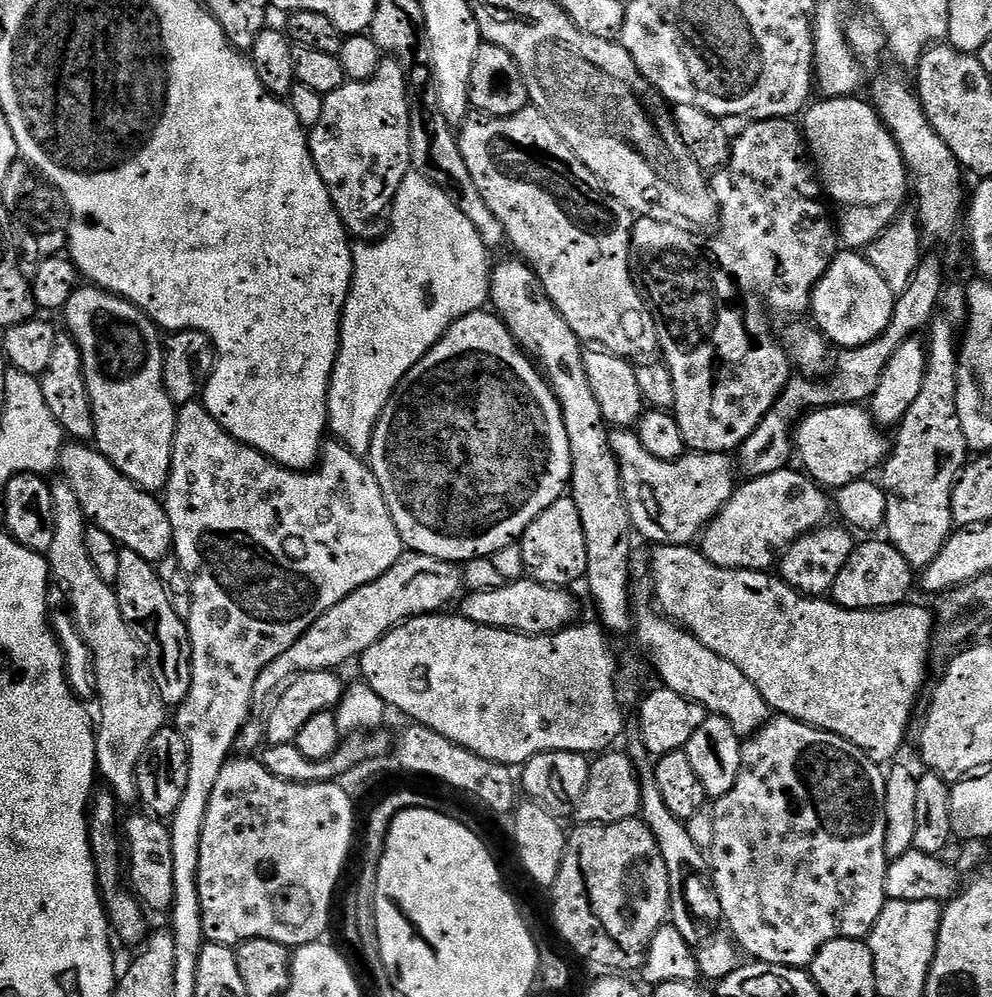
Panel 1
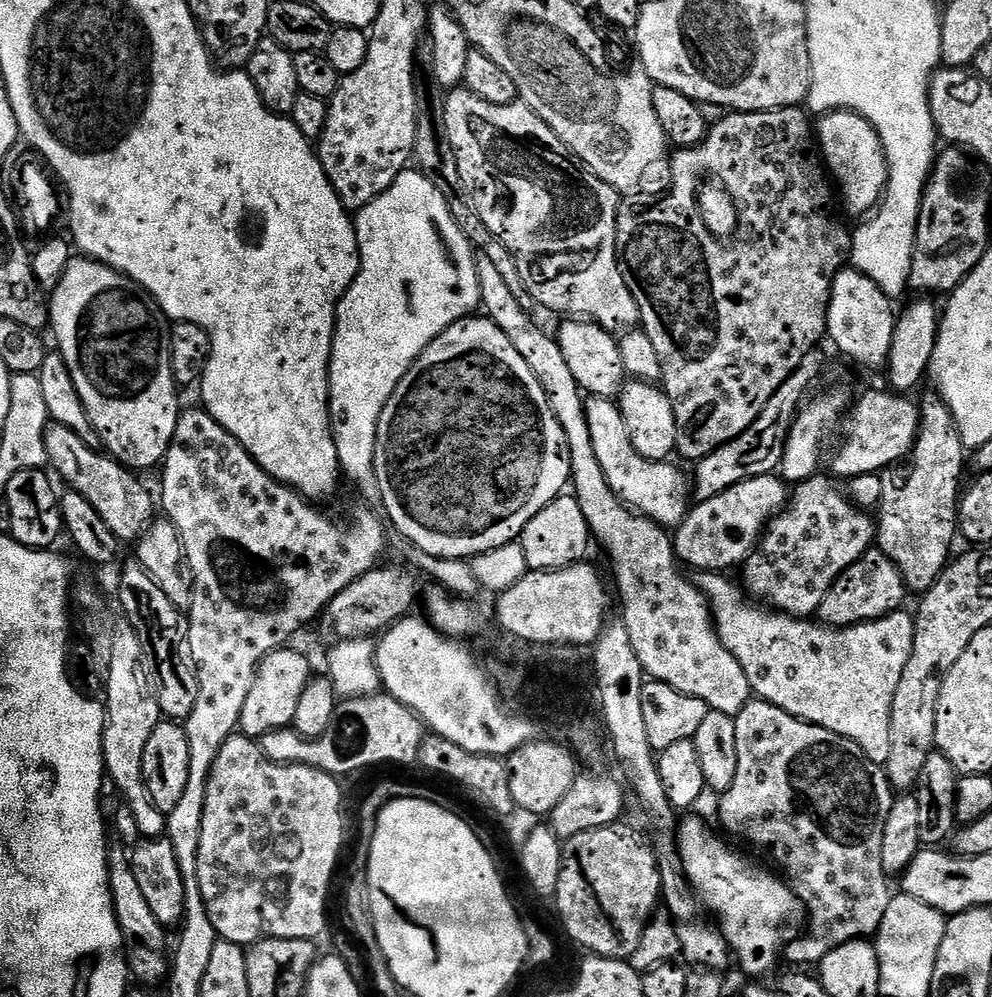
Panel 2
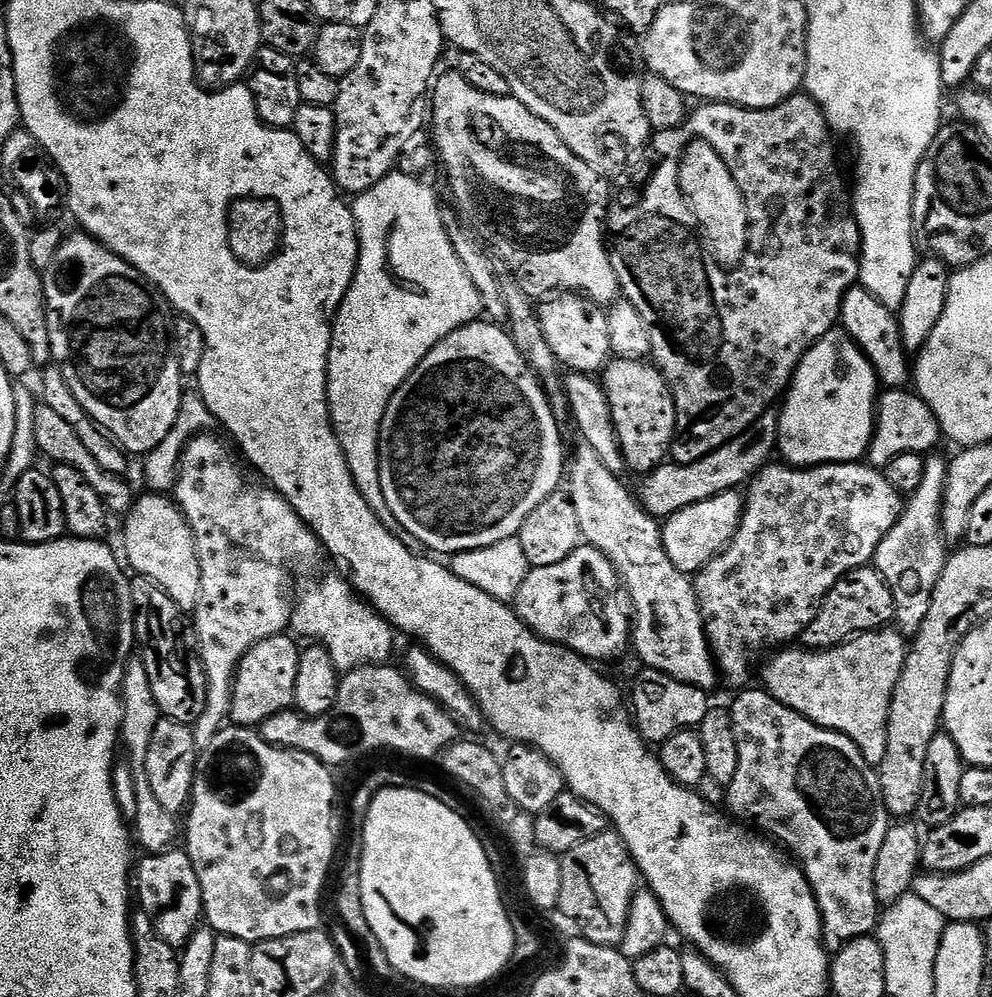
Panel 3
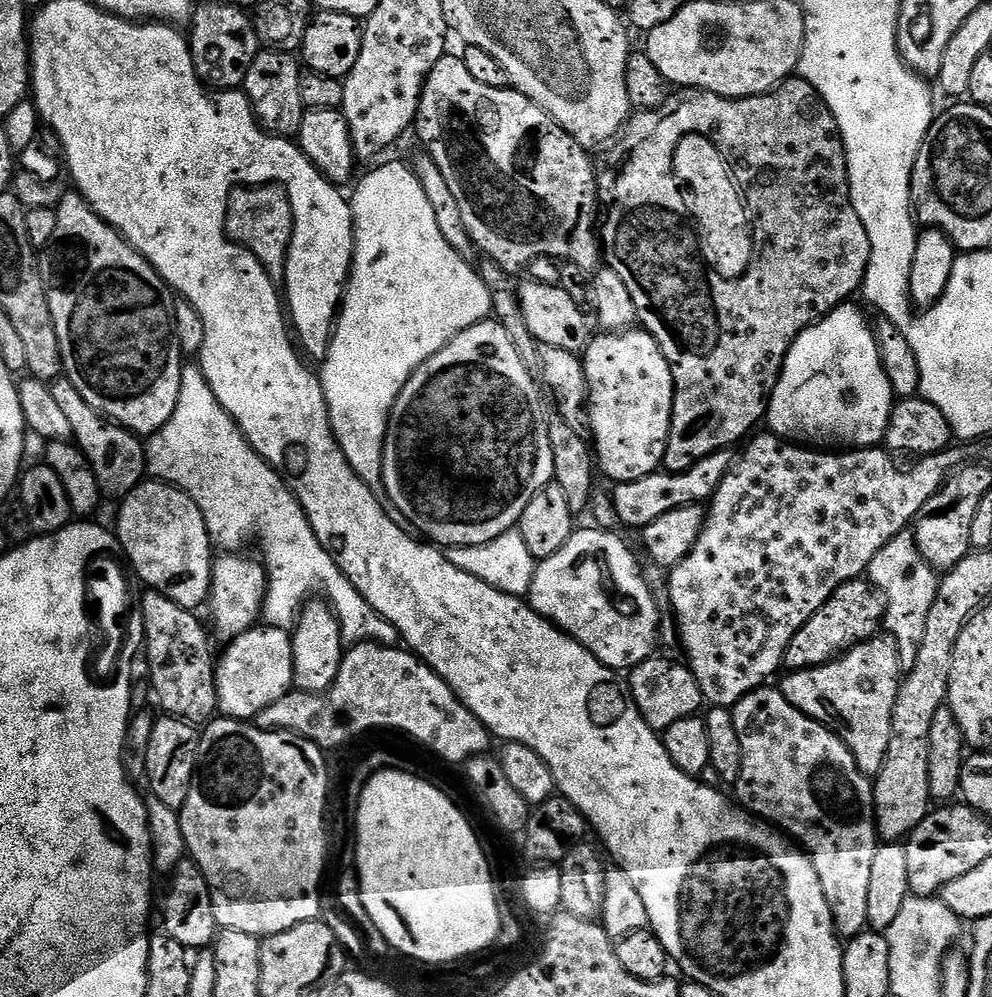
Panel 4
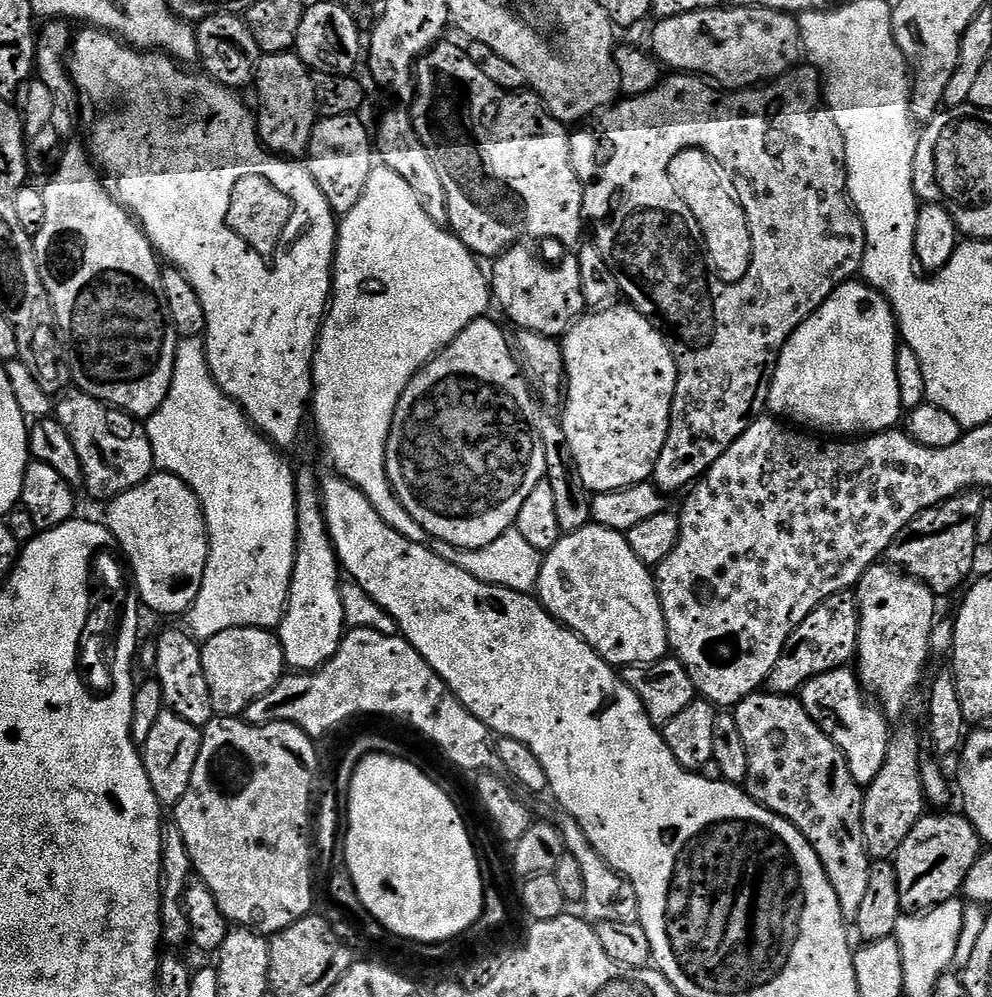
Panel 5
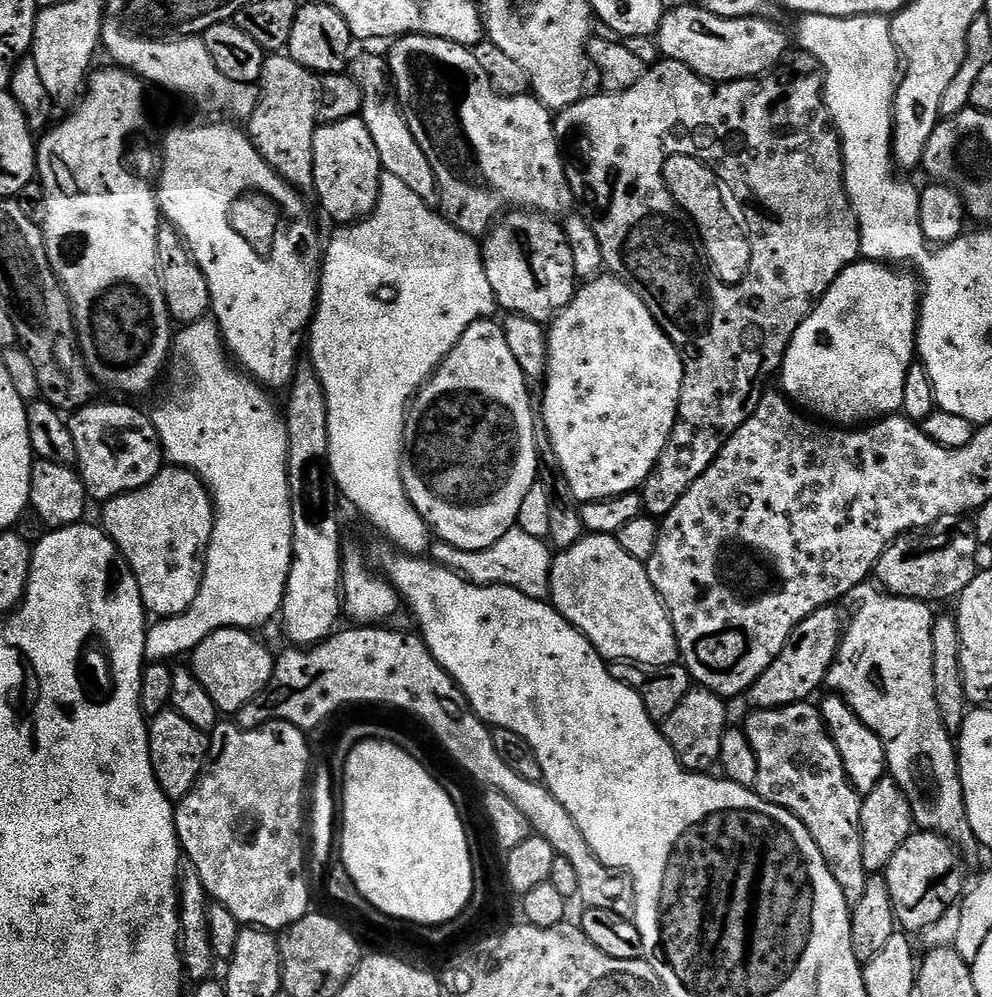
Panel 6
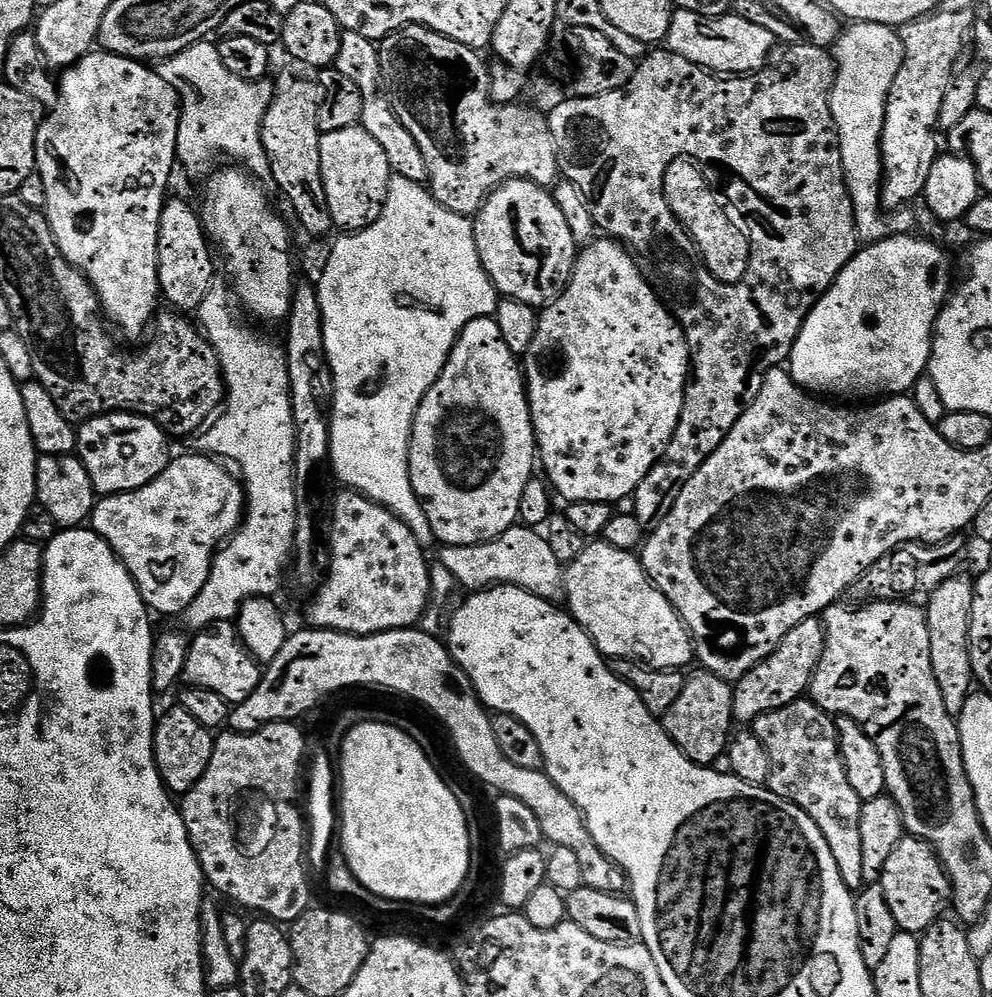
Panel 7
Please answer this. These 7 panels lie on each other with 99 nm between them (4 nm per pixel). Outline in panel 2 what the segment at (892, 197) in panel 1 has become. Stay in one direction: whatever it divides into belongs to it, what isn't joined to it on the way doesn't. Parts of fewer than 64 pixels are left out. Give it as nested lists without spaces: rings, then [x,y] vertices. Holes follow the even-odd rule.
[[[829,112],[819,120],[814,128],[818,151],[835,187],[838,192],[840,187],[844,195],[845,206],[856,216],[871,213],[883,200],[888,186],[888,159],[879,134],[871,122],[856,112]]]

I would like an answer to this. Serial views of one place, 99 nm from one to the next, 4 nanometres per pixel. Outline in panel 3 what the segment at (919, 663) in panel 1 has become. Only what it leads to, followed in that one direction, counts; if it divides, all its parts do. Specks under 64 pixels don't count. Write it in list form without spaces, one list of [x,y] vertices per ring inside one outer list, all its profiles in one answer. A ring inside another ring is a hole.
[[[888,626],[874,632],[864,632],[836,648],[809,650],[803,646],[788,646],[777,651],[777,656],[765,666],[762,688],[790,710],[803,714],[810,722],[829,728],[832,732],[841,732],[850,738],[850,742],[854,742],[854,746],[858,746],[858,750],[862,750],[862,758],[866,758],[866,762],[879,766],[882,758],[886,758],[890,702],[898,674],[902,674],[905,651],[905,637]]]

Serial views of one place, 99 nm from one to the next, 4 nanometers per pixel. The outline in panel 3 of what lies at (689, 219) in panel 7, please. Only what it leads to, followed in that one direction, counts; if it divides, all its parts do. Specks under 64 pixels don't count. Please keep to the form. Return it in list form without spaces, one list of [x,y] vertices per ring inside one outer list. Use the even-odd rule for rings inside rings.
[[[692,139],[685,146],[683,155],[680,157],[680,188],[683,189],[684,196],[688,200],[688,211],[699,235],[702,237],[702,243],[711,263],[725,270],[739,268],[744,255],[748,252],[750,223],[748,206],[747,202],[744,201],[743,190],[739,188],[734,175],[710,143]]]

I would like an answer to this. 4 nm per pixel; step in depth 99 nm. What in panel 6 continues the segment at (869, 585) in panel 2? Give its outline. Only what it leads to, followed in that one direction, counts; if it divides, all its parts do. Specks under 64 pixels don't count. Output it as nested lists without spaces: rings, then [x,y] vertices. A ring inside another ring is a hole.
[[[836,606],[819,608],[818,610],[814,610],[814,614],[810,614],[810,618],[806,618],[802,622],[798,622],[798,626],[794,626],[794,630],[790,634],[790,638],[786,638],[786,646],[782,646],[782,654],[778,654],[778,658],[774,658],[774,662],[770,662],[770,666],[766,666],[766,670],[762,674],[762,678],[758,678],[758,682],[754,682],[754,686],[748,689],[746,693],[746,700],[749,700],[749,702],[752,703],[751,707],[753,709],[759,710],[762,708],[785,708],[791,704],[803,704],[811,701],[813,699],[812,695],[814,695],[820,687],[822,689],[825,687],[828,678],[828,671],[834,662],[834,658],[838,654],[838,650],[840,649],[840,637],[843,636],[845,630],[845,625],[842,623],[842,616],[840,620],[840,612],[838,609],[839,607]]]

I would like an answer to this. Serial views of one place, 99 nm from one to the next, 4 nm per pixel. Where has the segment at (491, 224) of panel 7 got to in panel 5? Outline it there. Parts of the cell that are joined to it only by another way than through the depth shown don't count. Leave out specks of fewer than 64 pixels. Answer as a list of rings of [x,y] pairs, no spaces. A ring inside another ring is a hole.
[[[521,242],[495,257],[490,292],[495,303],[497,300],[505,314],[517,324],[517,329],[560,338],[586,312],[578,262],[568,258],[557,268],[547,268],[532,248],[535,247]]]

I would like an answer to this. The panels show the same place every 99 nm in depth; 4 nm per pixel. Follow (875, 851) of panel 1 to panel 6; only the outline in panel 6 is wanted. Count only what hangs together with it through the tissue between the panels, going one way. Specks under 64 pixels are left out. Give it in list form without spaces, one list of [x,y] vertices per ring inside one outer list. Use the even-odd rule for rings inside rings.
[[[815,703],[791,704],[785,708],[762,708],[749,711],[748,721],[742,724],[745,734],[750,738],[750,746],[754,746],[754,755],[758,758],[758,782],[754,791],[766,802],[774,806],[782,806],[790,810],[810,830],[810,838],[822,850],[822,858],[826,858],[826,866],[830,866],[830,874],[834,874],[834,882],[842,886],[842,894],[849,906],[862,898],[866,890],[869,873],[862,866],[862,830],[860,829],[861,793],[857,792],[848,780],[846,770],[842,766],[842,758],[832,741],[832,734],[820,716],[820,709]]]

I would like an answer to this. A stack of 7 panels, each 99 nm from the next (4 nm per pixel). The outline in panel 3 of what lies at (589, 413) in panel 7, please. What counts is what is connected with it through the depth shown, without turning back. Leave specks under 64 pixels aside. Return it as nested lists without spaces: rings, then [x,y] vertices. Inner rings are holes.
[[[612,358],[602,373],[602,383],[606,398],[610,402],[610,414],[614,418],[625,465],[640,472],[639,474],[647,474],[659,464],[665,463],[669,459],[672,439],[676,433],[676,407],[672,401],[672,391],[668,389],[659,367],[640,358]]]

